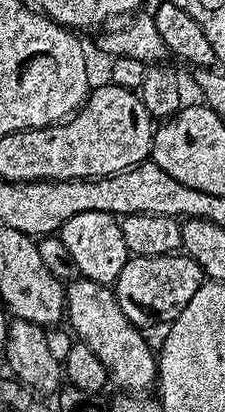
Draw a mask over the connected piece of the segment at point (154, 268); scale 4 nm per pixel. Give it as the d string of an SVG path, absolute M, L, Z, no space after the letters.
M185 253L161 257L130 256L115 279L113 290L121 311L135 327L148 329L155 323L174 322L205 281L200 266Z

